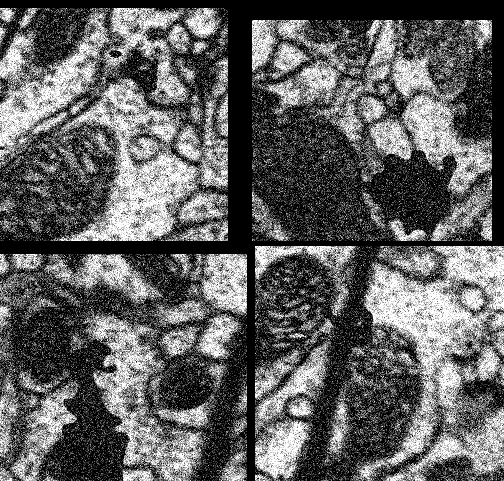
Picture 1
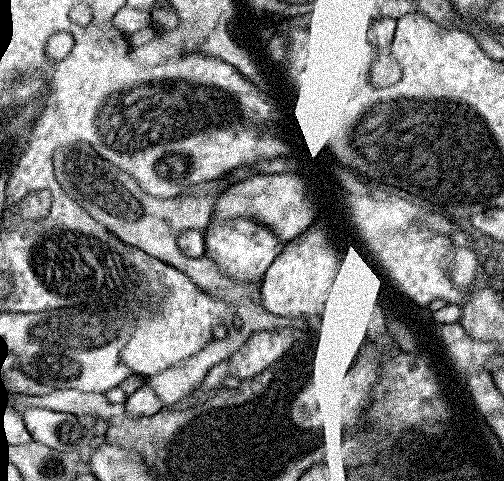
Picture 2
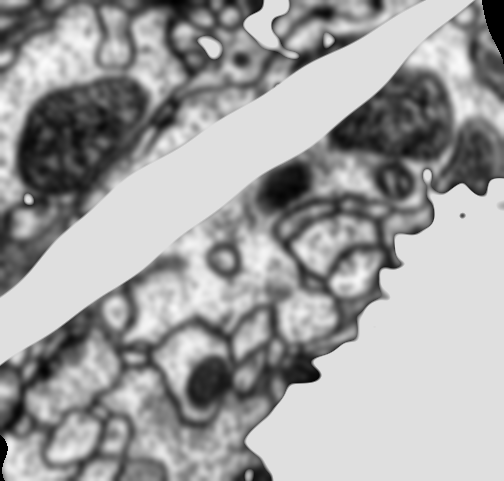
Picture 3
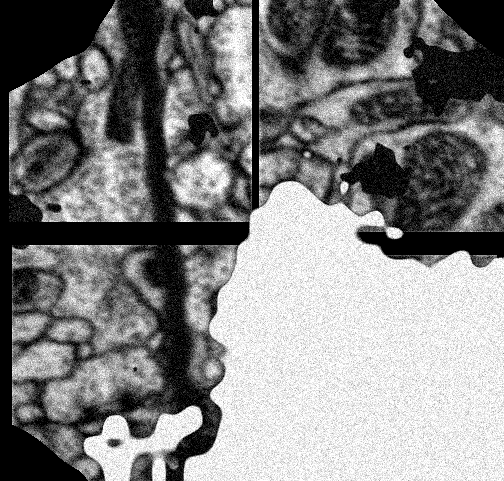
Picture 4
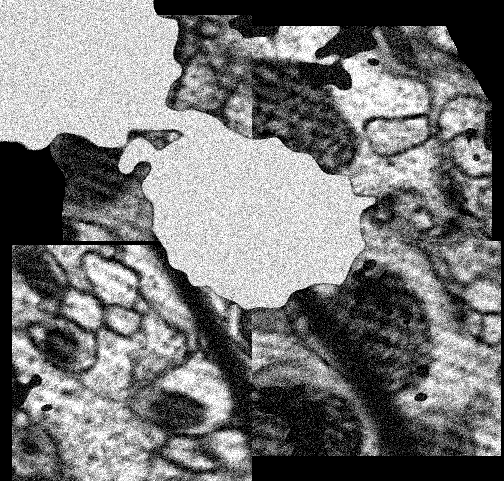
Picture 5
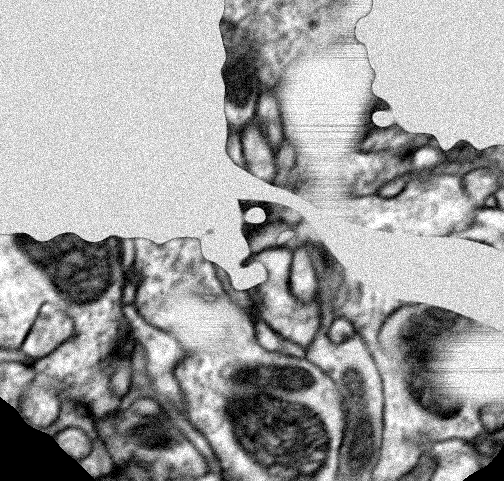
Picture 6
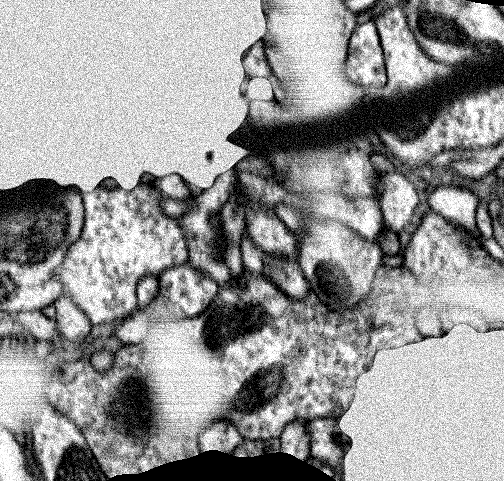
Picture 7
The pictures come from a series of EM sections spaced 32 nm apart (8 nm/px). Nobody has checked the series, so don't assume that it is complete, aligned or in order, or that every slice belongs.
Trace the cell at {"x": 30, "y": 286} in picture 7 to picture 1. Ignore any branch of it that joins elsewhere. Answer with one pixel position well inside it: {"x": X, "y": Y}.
{"x": 434, "y": 54}

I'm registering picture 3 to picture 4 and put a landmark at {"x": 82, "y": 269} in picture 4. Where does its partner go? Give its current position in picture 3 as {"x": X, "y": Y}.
{"x": 180, "y": 453}

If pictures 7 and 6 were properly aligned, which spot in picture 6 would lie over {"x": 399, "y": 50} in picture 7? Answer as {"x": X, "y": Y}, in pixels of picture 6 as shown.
{"x": 16, "y": 317}

